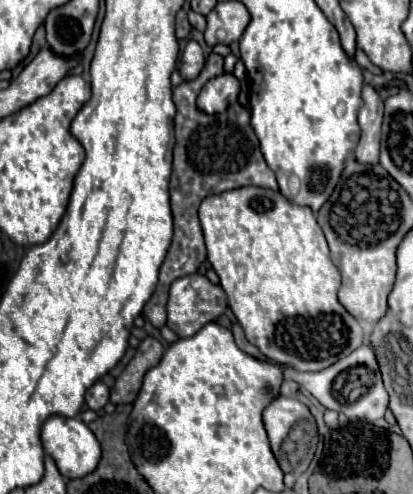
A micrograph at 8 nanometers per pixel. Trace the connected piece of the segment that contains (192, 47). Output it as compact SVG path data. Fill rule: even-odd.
M190 40L188 46L184 48L182 52L182 58L180 58L180 76L184 80L194 80L200 70L204 68L204 54L202 54L202 48L196 40Z

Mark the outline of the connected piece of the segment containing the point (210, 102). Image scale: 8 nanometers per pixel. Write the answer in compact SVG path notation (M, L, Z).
M222 74L206 82L196 104L206 114L218 114L224 112L224 108L238 98L238 92L240 92L240 82L234 78L234 74Z

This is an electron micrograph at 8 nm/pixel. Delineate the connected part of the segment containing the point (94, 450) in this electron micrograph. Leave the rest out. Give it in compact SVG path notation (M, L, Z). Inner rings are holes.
M50 416L42 426L42 444L44 450L54 458L58 464L58 470L64 478L82 478L90 474L100 460L100 444L92 430L80 420L80 418L66 418L66 416Z

